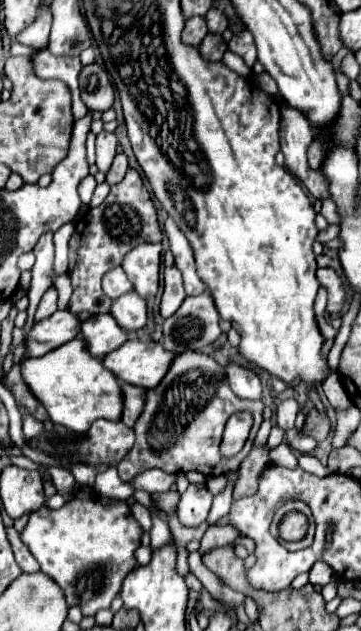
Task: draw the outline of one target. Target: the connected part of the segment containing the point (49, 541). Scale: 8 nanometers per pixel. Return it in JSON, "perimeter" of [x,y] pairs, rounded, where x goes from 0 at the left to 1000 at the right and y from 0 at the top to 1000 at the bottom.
{"perimeter":[[[252,788],[252,791],[208,791],[186,797],[175,807],[136,807],[130,800],[119,800],[114,807],[91,810],[75,835],[58,842],[58,857],[108,889],[114,905],[136,911],[175,933],[186,956],[197,962],[219,959],[230,965],[230,975],[263,975],[274,965],[296,965],[307,959],[352,908],[380,899],[368,876],[391,864],[391,845],[396,838],[363,819],[357,800],[346,794],[313,791],[307,800],[285,800],[269,788]]]}

